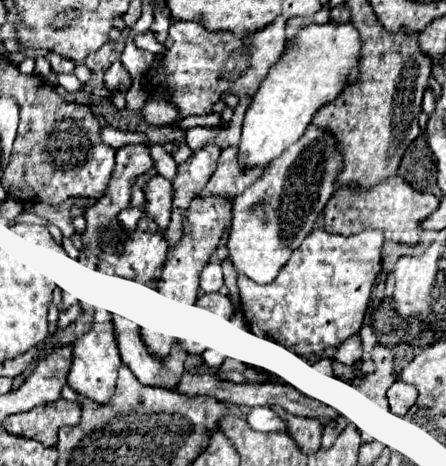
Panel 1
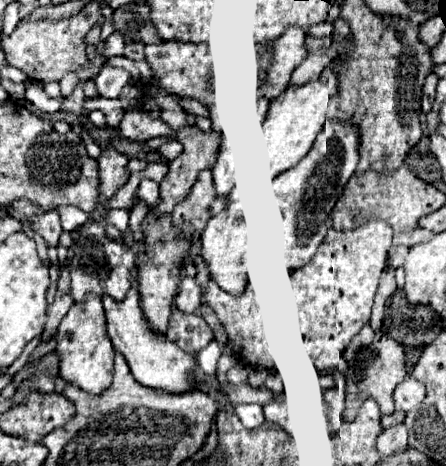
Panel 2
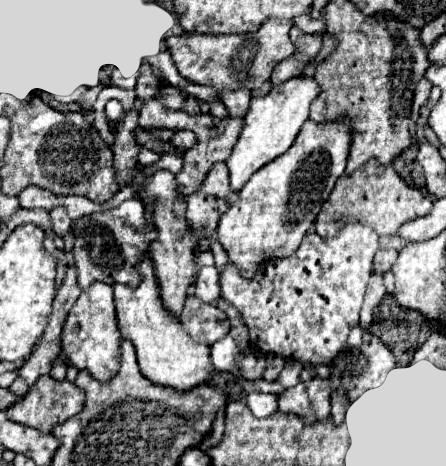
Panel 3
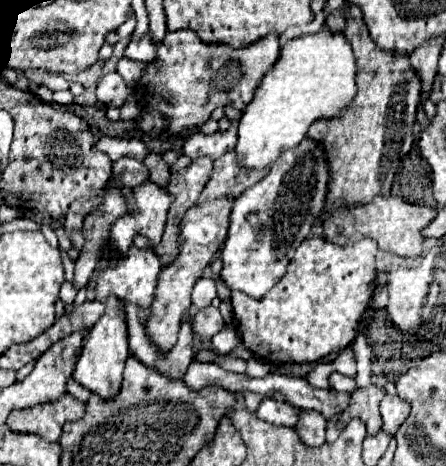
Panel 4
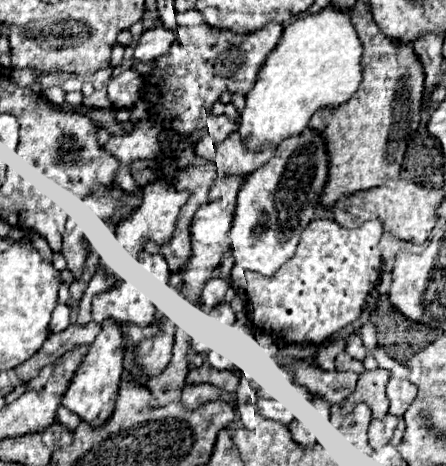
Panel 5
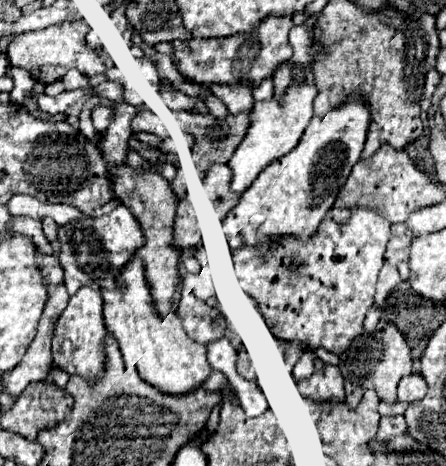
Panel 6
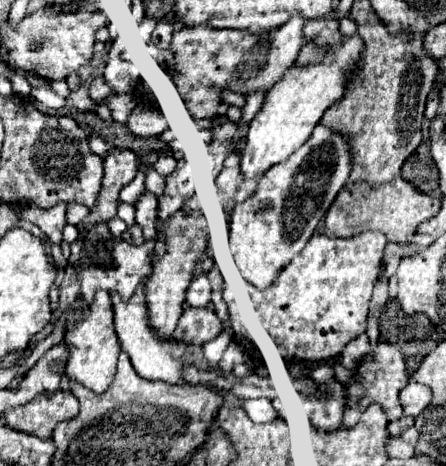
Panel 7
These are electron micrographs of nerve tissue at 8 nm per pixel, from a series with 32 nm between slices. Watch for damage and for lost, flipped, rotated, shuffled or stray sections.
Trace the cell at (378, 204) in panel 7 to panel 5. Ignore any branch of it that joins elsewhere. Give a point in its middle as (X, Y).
(408, 212)

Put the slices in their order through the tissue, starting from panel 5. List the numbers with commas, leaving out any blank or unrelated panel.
5, 4, 1, 7, 2, 3, 6

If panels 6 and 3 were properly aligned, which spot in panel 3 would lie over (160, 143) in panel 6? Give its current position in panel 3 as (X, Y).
(168, 136)

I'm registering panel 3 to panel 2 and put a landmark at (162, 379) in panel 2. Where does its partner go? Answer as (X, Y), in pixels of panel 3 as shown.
(169, 371)

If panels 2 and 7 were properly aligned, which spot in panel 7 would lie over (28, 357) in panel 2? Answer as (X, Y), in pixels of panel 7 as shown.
(32, 351)

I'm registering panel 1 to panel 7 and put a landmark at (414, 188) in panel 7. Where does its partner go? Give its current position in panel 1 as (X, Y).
(411, 182)

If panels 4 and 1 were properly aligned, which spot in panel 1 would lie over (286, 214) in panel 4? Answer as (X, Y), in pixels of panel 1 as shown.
(290, 207)

